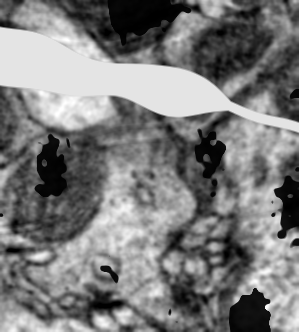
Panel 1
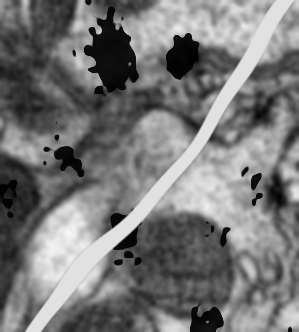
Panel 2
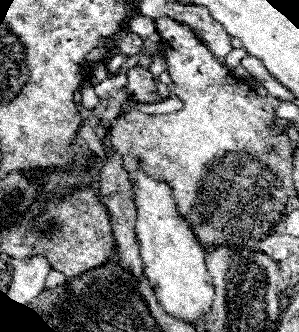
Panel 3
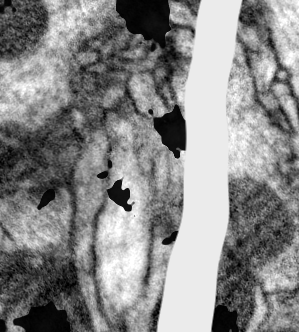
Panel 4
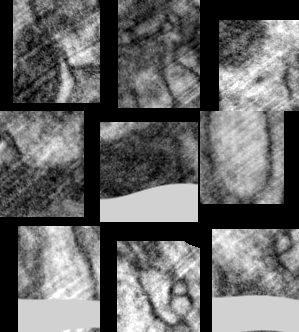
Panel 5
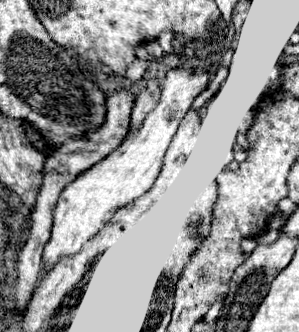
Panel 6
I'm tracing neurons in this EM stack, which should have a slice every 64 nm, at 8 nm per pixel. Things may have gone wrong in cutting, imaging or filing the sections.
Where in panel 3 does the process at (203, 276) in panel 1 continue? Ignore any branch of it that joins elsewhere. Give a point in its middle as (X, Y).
(141, 86)

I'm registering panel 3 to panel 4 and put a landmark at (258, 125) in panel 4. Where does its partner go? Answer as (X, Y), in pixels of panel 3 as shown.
(233, 98)

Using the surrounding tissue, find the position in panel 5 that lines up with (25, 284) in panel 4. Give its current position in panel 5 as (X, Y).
(26, 199)

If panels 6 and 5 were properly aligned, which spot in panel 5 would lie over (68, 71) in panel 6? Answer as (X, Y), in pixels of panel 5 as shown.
(138, 146)

